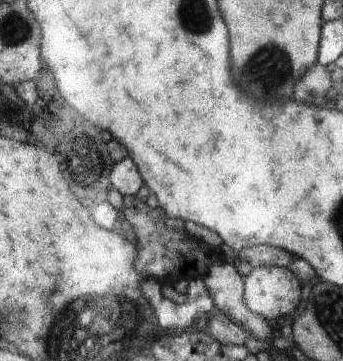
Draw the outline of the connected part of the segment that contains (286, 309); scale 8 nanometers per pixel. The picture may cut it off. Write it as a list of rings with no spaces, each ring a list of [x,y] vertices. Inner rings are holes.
[[[261,265],[244,277],[243,291],[247,308],[271,321],[295,311],[301,287],[288,268]]]

